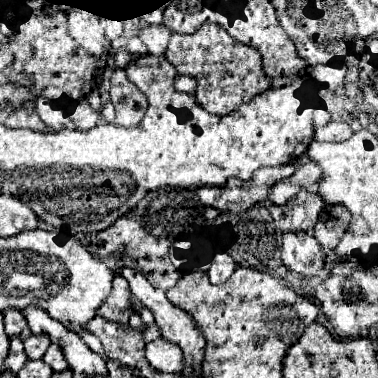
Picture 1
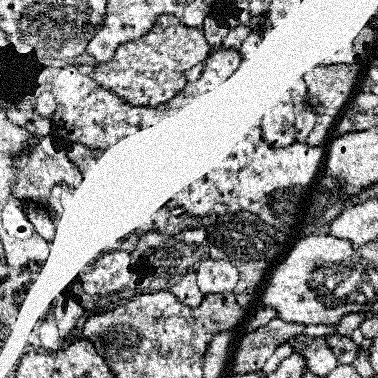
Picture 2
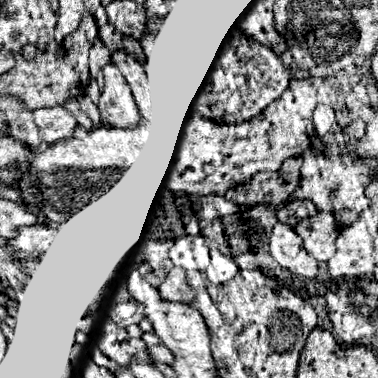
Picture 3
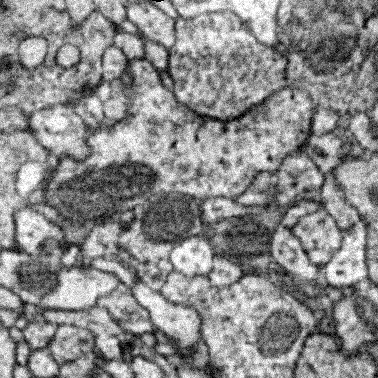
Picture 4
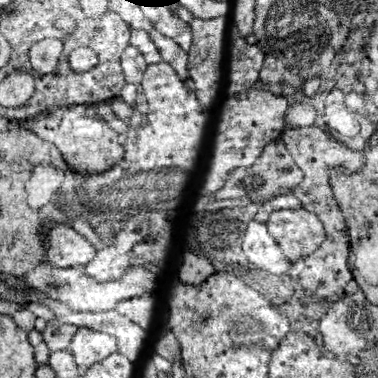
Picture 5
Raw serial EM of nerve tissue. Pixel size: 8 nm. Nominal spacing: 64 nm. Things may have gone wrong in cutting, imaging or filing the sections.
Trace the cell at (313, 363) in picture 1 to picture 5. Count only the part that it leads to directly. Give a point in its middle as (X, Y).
(301, 373)

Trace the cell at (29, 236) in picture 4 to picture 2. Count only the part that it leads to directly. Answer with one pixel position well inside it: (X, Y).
(358, 224)

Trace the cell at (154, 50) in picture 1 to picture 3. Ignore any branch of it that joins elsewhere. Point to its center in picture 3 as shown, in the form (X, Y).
(130, 19)

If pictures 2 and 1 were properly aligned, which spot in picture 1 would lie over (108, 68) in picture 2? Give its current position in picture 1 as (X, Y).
(267, 74)

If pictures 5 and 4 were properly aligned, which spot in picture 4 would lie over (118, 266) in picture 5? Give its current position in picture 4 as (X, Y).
(97, 262)

